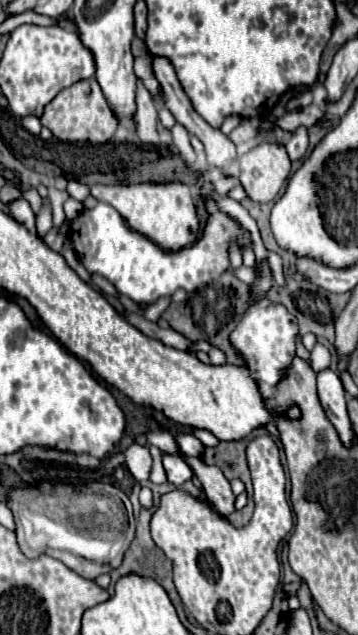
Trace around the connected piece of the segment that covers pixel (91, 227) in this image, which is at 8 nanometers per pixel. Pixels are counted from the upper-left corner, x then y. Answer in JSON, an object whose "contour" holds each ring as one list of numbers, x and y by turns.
{"contour":[[211,199,207,201,207,213,209,219,205,223,203,237,195,245,185,247,177,253,165,251,145,235,133,231,119,215,119,211,103,201,99,201,93,209,85,209,77,219,71,221,69,239,73,243,73,249,79,253,83,267,89,273,103,275,115,285,119,293,127,295,135,303,153,303,159,297,173,295,179,287,187,293,193,293,197,287,211,283,221,273,225,273,229,269,229,241,239,243,243,239,243,243,251,245,249,233,241,229,237,221,223,215]]}

